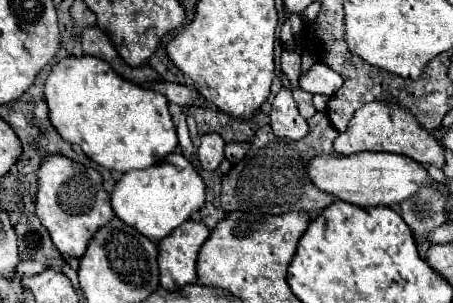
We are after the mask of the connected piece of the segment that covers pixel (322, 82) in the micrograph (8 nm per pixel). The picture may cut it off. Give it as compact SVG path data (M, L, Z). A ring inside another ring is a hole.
M315 62L299 80L299 86L311 94L333 96L343 84L343 78L323 62Z

